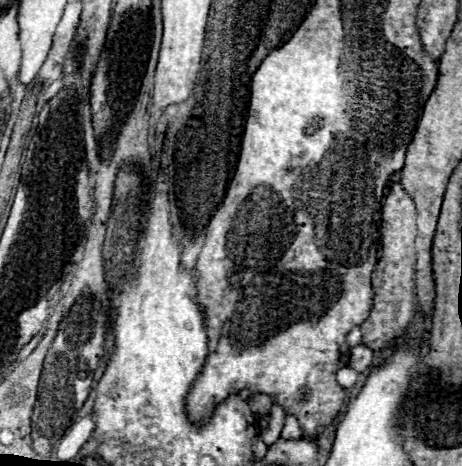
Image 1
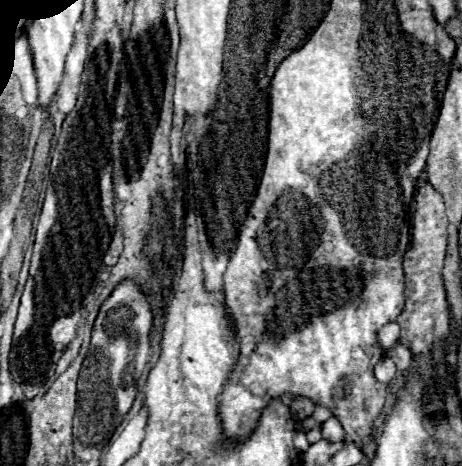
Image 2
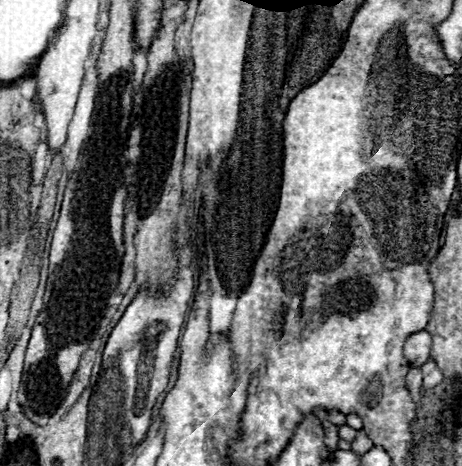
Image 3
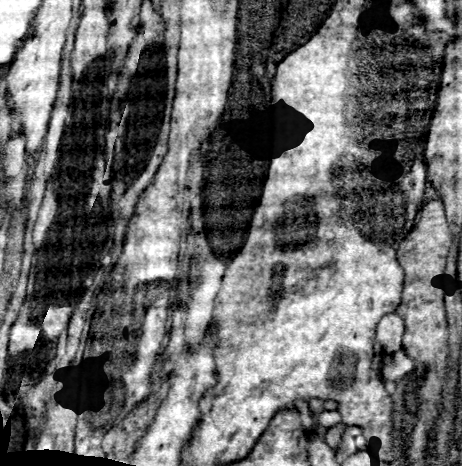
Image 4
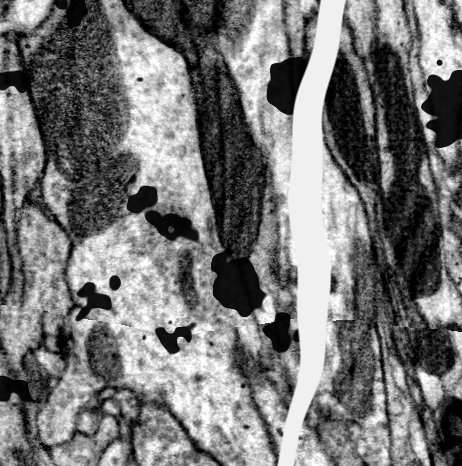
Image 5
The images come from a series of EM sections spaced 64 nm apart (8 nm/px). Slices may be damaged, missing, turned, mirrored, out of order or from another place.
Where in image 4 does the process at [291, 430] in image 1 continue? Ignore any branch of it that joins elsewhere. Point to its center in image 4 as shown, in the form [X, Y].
[334, 435]

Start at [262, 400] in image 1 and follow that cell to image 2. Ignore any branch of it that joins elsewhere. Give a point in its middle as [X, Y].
[302, 408]

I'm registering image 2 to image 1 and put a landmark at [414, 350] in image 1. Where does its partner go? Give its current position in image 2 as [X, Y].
[451, 337]

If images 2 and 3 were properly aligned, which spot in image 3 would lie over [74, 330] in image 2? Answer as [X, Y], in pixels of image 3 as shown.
[86, 357]

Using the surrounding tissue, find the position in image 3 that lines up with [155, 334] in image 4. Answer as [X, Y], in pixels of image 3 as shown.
[163, 374]

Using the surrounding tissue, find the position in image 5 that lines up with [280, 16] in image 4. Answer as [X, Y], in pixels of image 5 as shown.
[179, 6]

